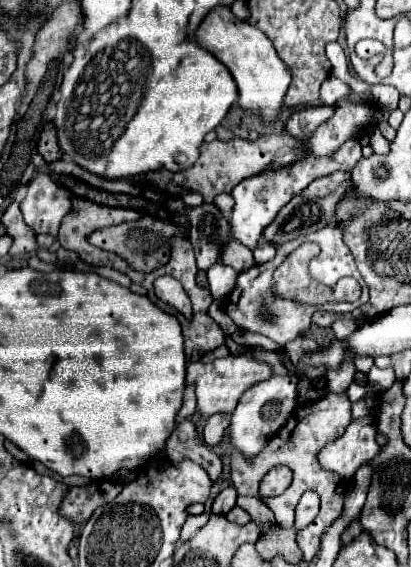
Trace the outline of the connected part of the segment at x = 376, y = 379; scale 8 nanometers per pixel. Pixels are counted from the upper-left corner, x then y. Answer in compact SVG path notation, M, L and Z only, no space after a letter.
M371 367L371 371L369 371L367 375L369 375L369 381L371 381L371 383L381 385L383 389L389 389L389 387L395 383L395 371L393 371L391 367L387 367L387 369Z

